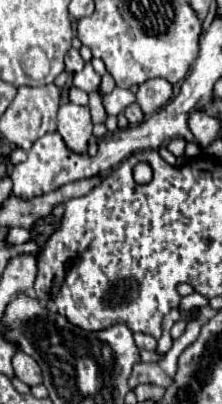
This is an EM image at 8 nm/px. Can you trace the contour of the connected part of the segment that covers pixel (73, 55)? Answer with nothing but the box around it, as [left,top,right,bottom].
[66,48,84,72]

